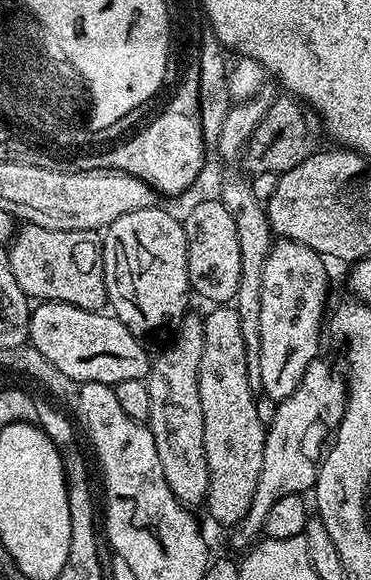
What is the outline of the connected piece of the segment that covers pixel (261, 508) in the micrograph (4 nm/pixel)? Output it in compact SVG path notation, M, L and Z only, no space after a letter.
M323 360L311 361L305 375L301 375L297 391L278 402L273 423L266 428L263 466L261 475L257 478L257 491L254 492L253 503L249 505L245 519L240 521L232 532L236 532L231 537L235 545L250 546L263 533L265 519L273 508L273 503L277 503L277 499L294 493L306 494L306 489L307 492L314 490L325 446L333 431L339 428L339 420L347 407L348 386L344 378L340 374L338 377L331 370L330 363Z

